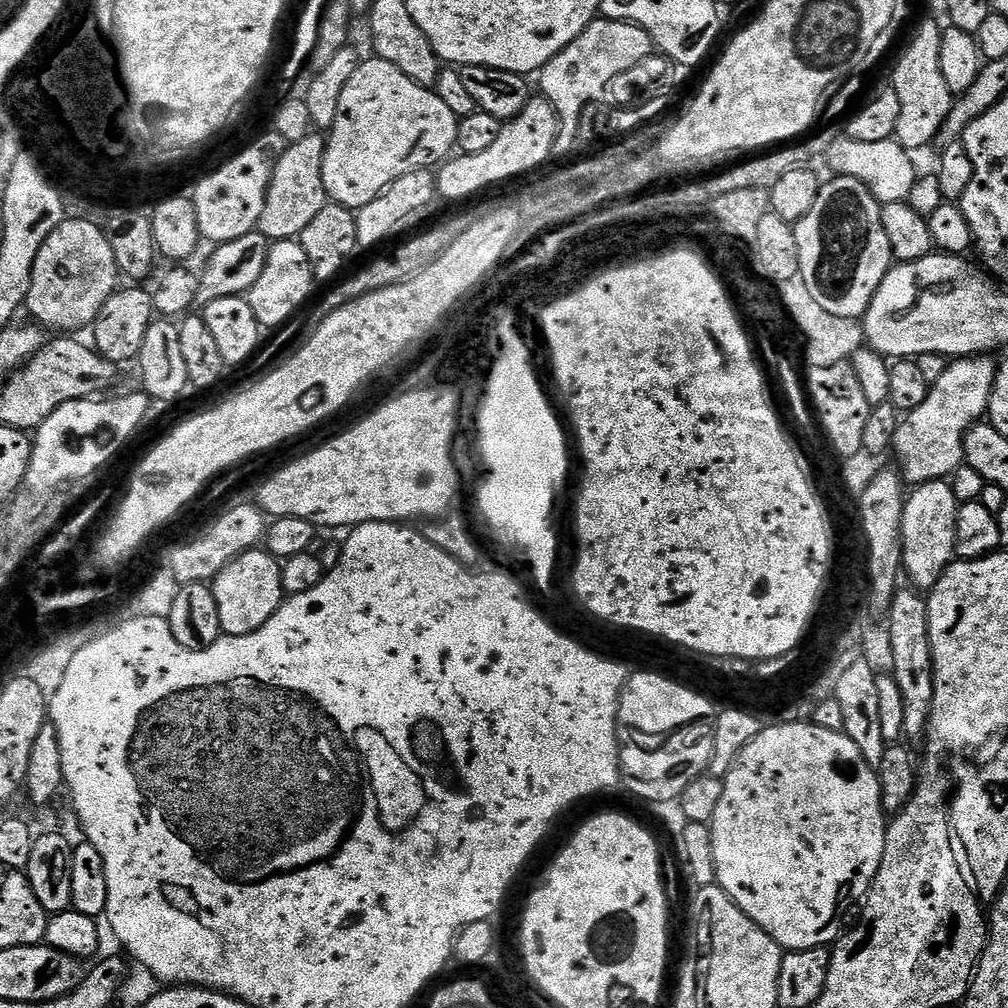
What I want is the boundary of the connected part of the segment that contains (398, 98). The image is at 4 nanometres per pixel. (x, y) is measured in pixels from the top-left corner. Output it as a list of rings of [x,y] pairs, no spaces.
[[[369,58],[365,64],[364,61],[357,63],[350,82],[346,82],[338,98],[338,114],[326,136],[327,148],[321,176],[327,199],[333,204],[355,210],[374,202],[374,198],[378,198],[378,194],[394,182],[394,178],[402,178],[402,174],[410,174],[410,170],[419,168],[435,169],[453,155],[459,125],[457,116],[435,90],[418,86],[418,82],[410,82],[398,66],[390,66],[390,62],[375,58]]]

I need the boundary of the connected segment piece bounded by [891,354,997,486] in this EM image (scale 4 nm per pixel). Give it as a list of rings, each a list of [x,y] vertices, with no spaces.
[[[988,354],[953,359],[942,374],[942,378],[938,378],[938,382],[930,385],[926,394],[926,402],[922,402],[922,406],[907,413],[899,421],[891,447],[894,453],[896,452],[896,460],[900,463],[898,472],[905,485],[915,486],[931,480],[943,480],[951,477],[953,472],[960,469],[961,464],[964,463],[966,434],[972,429],[973,424],[985,419],[988,410],[997,365],[997,361],[992,359],[993,357]]]

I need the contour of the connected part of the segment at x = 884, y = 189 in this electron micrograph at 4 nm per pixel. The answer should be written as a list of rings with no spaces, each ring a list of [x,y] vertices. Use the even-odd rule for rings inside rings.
[[[837,138],[826,153],[826,161],[837,176],[858,178],[874,194],[881,205],[905,203],[914,190],[914,182],[918,178],[916,164],[912,161],[913,153],[896,143],[895,139],[886,142],[854,142],[847,138]]]

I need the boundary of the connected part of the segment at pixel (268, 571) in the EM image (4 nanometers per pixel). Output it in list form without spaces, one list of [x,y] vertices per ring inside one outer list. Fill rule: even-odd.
[[[266,550],[244,552],[219,572],[210,587],[217,602],[221,631],[228,636],[241,637],[260,629],[286,599],[282,586],[282,564]]]

